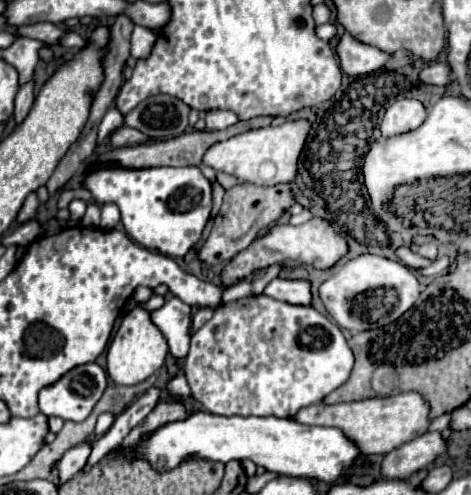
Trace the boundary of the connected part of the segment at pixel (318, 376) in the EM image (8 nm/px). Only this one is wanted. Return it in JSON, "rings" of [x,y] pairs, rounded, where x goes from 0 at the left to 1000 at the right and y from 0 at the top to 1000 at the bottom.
{"rings":[[[546,596],[546,600],[520,600],[520,604],[507,604],[507,608],[473,612],[473,616],[465,616],[456,624],[456,636],[406,681],[406,701],[401,701],[401,713],[393,721],[393,762],[397,762],[397,774],[406,782],[406,802],[418,814],[427,814],[431,826],[439,826],[444,834],[456,834],[456,838],[550,838],[550,842],[580,838],[580,842],[609,842],[614,846],[635,826],[656,822],[665,814],[677,814],[703,790],[724,782],[741,766],[749,733],[754,733],[749,709],[737,697],[737,685],[728,681],[724,665],[711,653],[703,653],[690,636],[682,636],[673,624],[665,624],[660,616],[652,616],[652,620],[618,616],[618,612],[601,612],[601,608],[575,604],[567,596]]]}

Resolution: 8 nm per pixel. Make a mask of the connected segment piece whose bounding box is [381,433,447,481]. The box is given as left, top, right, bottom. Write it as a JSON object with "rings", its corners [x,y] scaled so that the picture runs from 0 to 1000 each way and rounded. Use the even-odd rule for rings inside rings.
{"rings":[[[902,875],[873,895],[856,895],[839,911],[826,911],[809,931],[809,960],[822,968],[856,968],[902,947],[919,927],[928,927],[949,903],[949,891],[936,887],[936,875]]]}

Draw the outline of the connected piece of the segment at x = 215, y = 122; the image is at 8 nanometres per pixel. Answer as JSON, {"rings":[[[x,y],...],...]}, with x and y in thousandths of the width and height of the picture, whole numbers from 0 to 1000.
{"rings":[[[461,220],[461,224],[444,224],[435,244],[439,244],[439,261],[456,265],[456,261],[482,261],[486,253],[499,253],[507,240],[490,224],[465,224]]]}

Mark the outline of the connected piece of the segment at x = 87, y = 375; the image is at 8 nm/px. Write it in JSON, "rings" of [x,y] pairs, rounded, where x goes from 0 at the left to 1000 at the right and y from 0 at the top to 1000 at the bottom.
{"rings":[[[206,733],[168,737],[168,741],[151,745],[146,754],[138,754],[121,774],[113,774],[108,782],[96,782],[83,794],[83,826],[87,826],[87,834],[96,834],[104,842],[117,838],[138,851],[176,851],[189,842],[202,814],[214,806],[223,778],[227,778],[227,754]]]}

